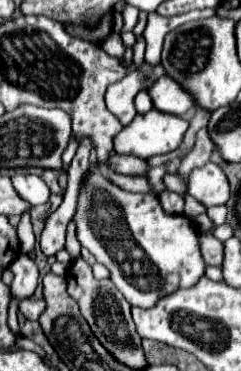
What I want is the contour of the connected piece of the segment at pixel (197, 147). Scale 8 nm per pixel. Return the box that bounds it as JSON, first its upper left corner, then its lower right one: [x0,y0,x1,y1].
[178,128,214,178]

